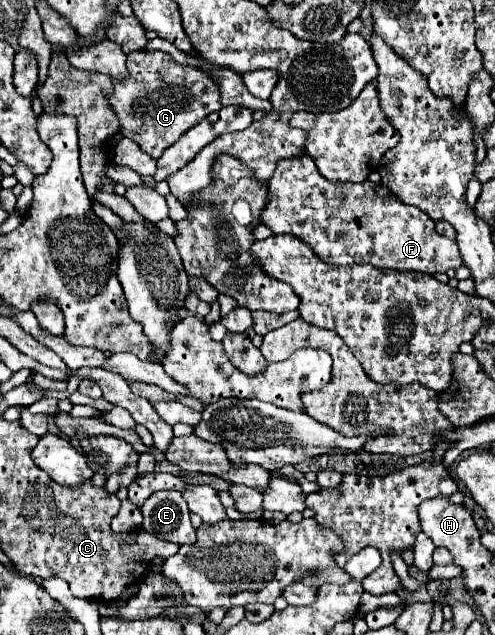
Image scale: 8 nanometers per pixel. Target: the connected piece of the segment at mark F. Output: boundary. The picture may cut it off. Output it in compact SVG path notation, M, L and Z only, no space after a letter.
M300 155L292 159L280 159L276 163L274 175L270 177L270 199L266 209L262 211L262 223L270 227L276 235L290 233L314 247L316 255L330 265L354 265L354 263L370 263L380 269L394 271L420 271L426 275L434 275L438 271L458 269L462 265L462 257L458 253L458 245L452 239L444 239L434 229L434 221L420 209L402 203L388 187L382 183L362 181L362 183L332 183L326 181L310 155Z

